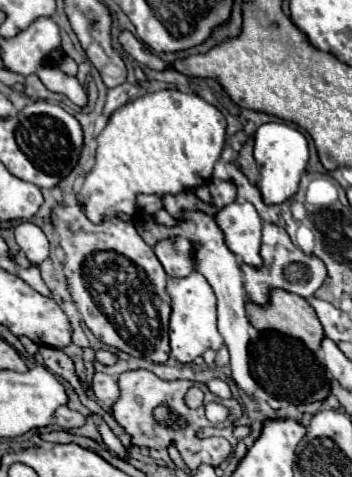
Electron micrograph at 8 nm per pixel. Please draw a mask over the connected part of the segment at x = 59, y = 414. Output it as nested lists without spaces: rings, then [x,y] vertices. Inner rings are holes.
[[[62,405],[62,407],[58,407],[56,413],[54,413],[54,421],[56,421],[58,425],[62,425],[64,429],[72,429],[72,427],[80,427],[80,425],[84,423],[84,415],[78,413],[78,411],[68,409],[66,405]]]

